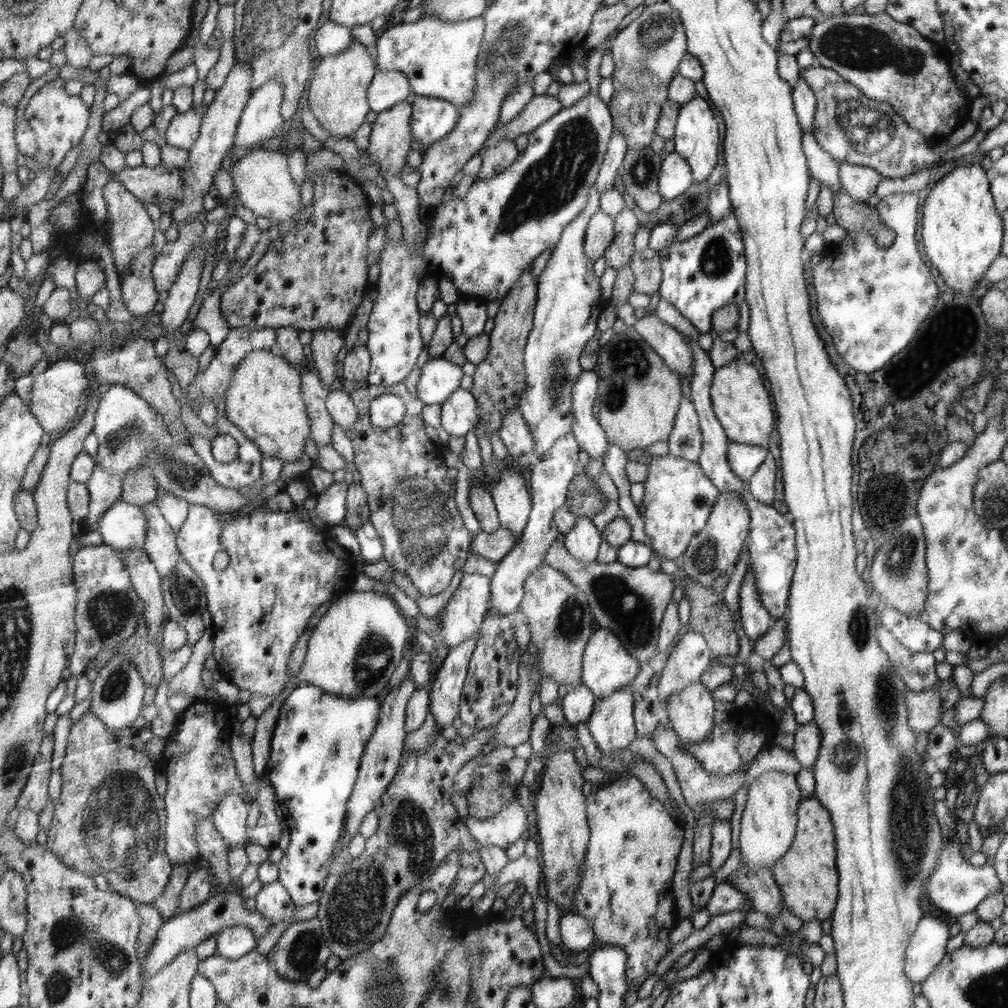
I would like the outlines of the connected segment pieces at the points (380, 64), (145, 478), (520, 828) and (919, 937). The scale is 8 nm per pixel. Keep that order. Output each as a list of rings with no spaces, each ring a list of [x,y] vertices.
[[[428,15],[415,23],[400,23],[381,33],[376,42],[377,71],[401,72],[409,78],[412,92],[417,96],[446,99],[459,109],[473,100],[477,88],[477,62],[484,43],[484,19],[442,23],[436,15]]]
[[[142,465],[124,477],[121,500],[140,508],[140,505],[155,502],[158,492],[160,489],[156,487],[154,477],[148,467]]]
[[[517,794],[496,816],[484,820],[468,817],[468,822],[471,834],[478,842],[506,849],[524,836],[524,830],[528,829],[526,816]]]
[[[926,916],[918,923],[905,962],[905,974],[913,983],[925,982],[941,965],[948,938],[948,924],[944,920]]]

